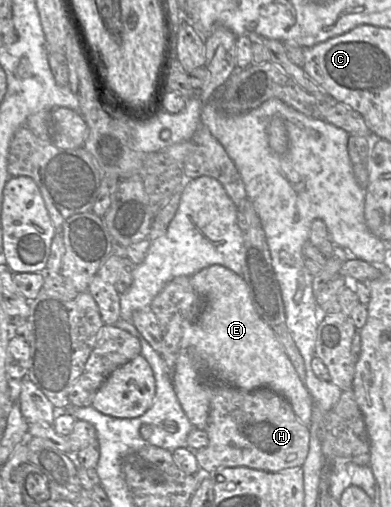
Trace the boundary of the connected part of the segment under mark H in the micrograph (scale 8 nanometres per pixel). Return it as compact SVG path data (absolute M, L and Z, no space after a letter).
M212 383L205 431L209 443L195 451L195 455L199 466L208 472L237 466L280 472L302 467L309 452L309 427L298 419L285 398L268 387L245 391L228 384Z

